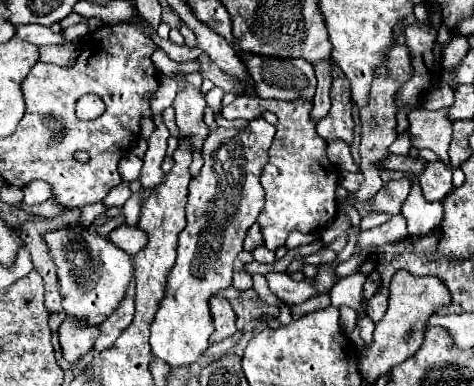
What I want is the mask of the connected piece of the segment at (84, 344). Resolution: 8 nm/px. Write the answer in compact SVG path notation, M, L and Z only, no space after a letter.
M66 316L66 320L58 328L62 356L74 366L78 362L78 358L92 348L94 340L98 338L98 332L100 332L98 326L92 326L78 318Z

